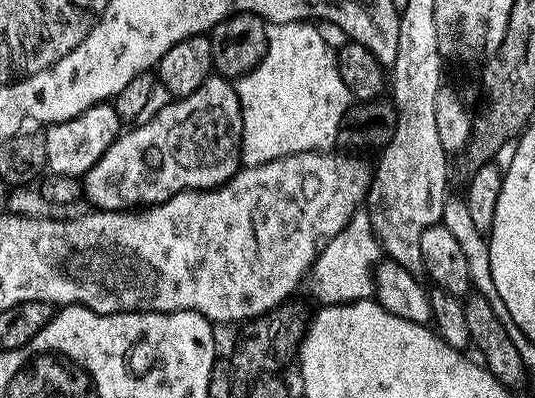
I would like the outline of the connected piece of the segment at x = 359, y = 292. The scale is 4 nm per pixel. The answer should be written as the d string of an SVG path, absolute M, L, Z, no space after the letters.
M365 211L355 212L354 217L330 240L322 252L314 258L308 274L310 293L323 306L346 305L350 301L364 301L375 296L374 271L380 261L380 246L374 228L370 225L370 215Z

